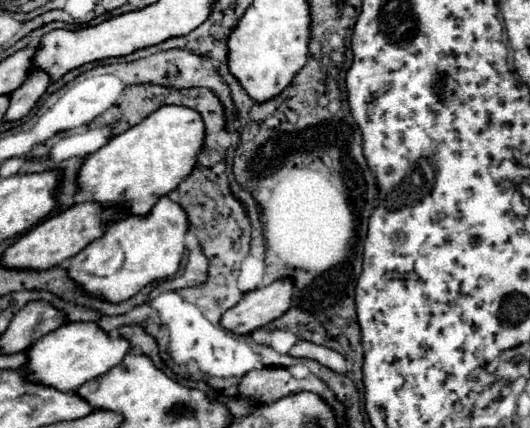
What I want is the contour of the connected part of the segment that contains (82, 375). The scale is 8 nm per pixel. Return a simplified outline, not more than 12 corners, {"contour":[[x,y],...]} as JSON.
{"contour":[[68,322],[26,350],[28,380],[62,392],[130,350],[96,322]]}

